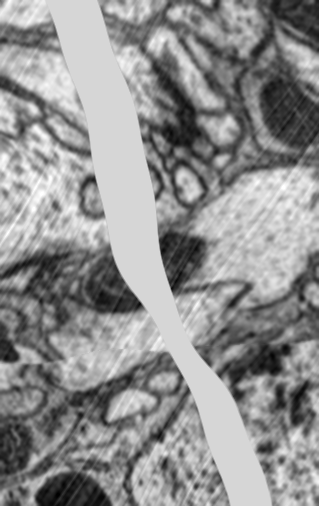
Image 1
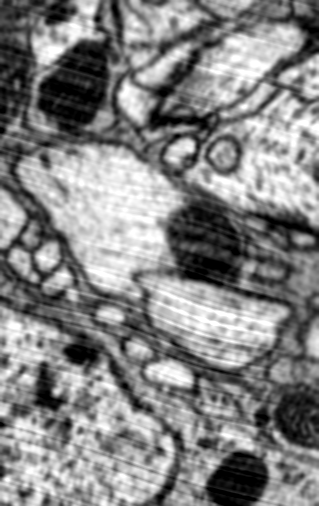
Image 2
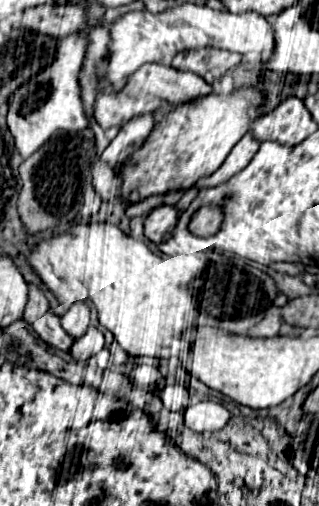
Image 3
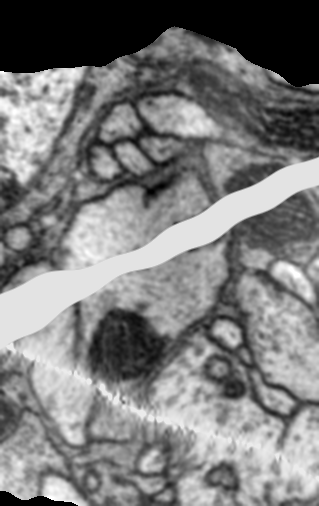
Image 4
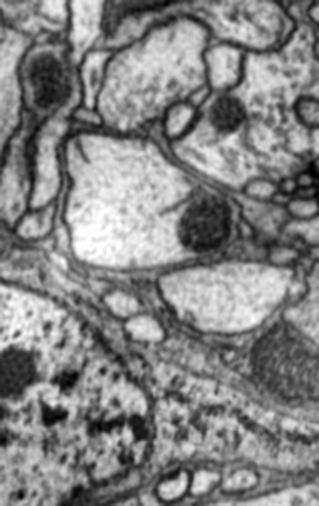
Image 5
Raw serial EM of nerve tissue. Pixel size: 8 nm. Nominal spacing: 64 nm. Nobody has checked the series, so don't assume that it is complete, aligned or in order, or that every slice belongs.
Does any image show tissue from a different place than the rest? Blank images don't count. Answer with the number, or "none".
none

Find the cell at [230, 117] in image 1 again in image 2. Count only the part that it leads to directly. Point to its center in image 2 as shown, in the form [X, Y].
[137, 104]

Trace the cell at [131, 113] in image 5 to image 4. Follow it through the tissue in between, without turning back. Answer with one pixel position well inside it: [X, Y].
[286, 344]

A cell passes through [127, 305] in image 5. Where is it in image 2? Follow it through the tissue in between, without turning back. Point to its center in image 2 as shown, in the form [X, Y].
[138, 350]

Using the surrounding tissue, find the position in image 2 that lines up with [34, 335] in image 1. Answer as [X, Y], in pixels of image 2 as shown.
[291, 303]

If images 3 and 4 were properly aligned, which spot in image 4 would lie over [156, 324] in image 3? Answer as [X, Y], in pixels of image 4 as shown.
[104, 244]

